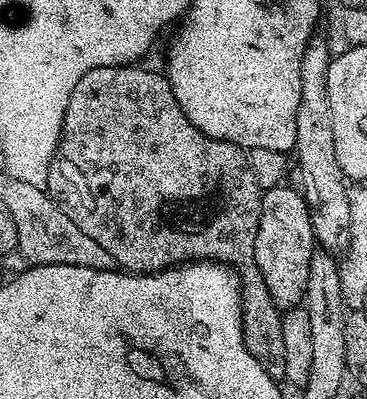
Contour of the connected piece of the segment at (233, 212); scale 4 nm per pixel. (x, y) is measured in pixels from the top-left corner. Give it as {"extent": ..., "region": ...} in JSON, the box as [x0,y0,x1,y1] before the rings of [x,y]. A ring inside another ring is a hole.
{"extent":[45,65,285,380],"region":[[[122,65],[119,67],[96,67],[83,77],[79,77],[79,85],[71,93],[67,101],[67,113],[63,117],[61,126],[61,140],[57,142],[57,152],[53,154],[53,160],[49,162],[49,172],[45,187],[53,202],[61,207],[87,237],[97,241],[107,253],[111,253],[114,264],[118,268],[130,273],[148,273],[150,271],[164,271],[166,267],[175,267],[182,263],[194,261],[212,261],[214,263],[224,263],[236,271],[241,279],[241,332],[247,353],[255,357],[267,369],[267,373],[275,380],[285,379],[285,354],[283,353],[283,329],[281,328],[281,316],[283,314],[280,307],[271,301],[271,293],[267,289],[267,281],[263,281],[263,273],[259,273],[259,265],[255,261],[255,237],[259,229],[259,209],[261,208],[261,197],[263,188],[255,181],[255,173],[251,173],[249,168],[248,154],[242,148],[236,147],[234,143],[228,143],[222,139],[212,139],[207,137],[179,109],[179,101],[175,101],[175,93],[171,89],[168,78],[157,71],[148,71],[141,65]]]}

